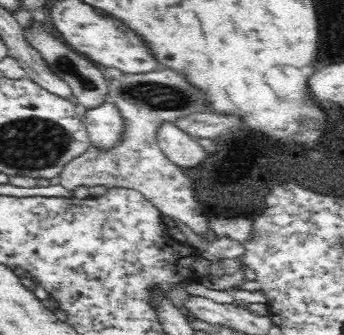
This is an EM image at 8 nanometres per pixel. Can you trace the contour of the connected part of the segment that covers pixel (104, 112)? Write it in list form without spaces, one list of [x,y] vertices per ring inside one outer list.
[[[105,102],[102,106],[87,111],[85,119],[82,120],[92,144],[100,149],[120,146],[126,134],[126,123],[116,104]]]

